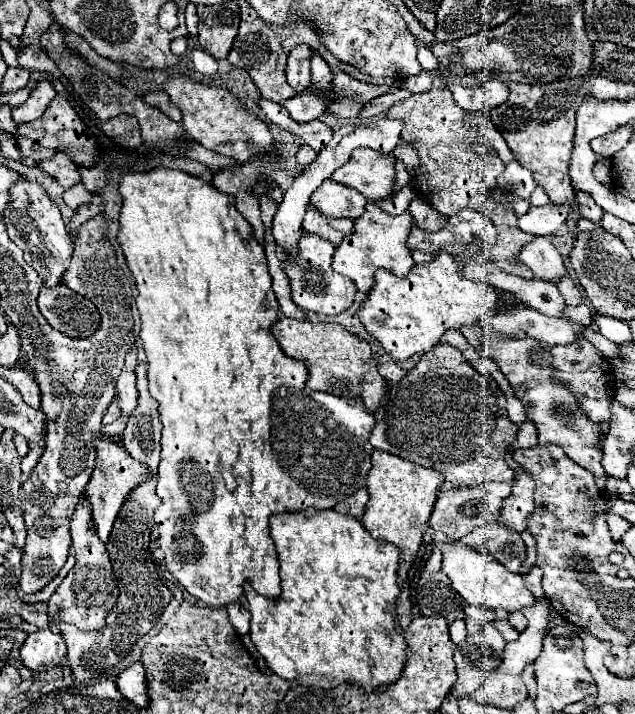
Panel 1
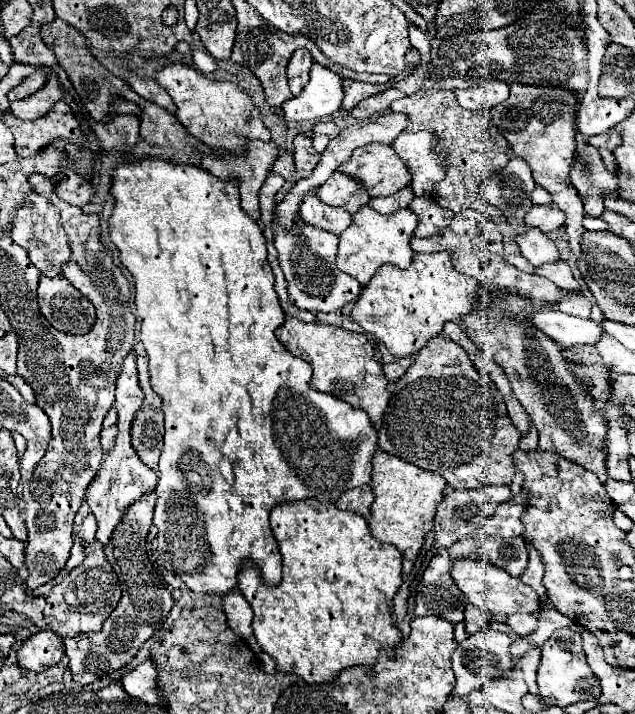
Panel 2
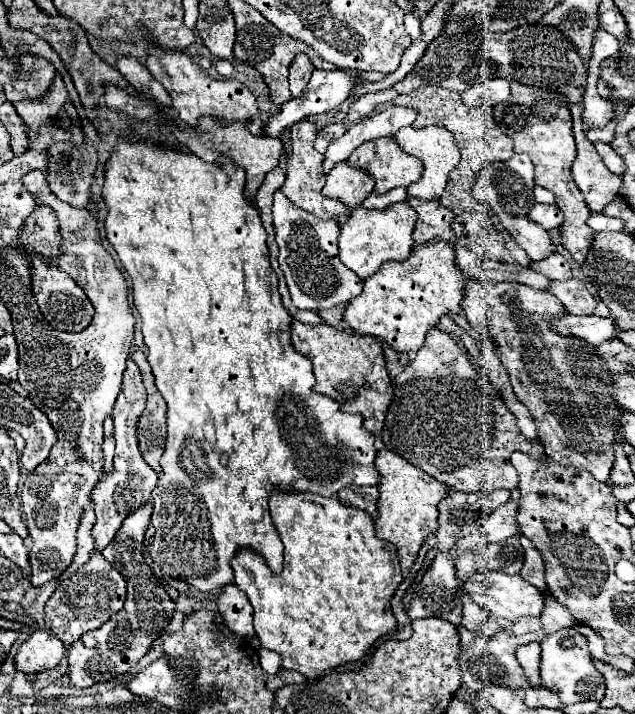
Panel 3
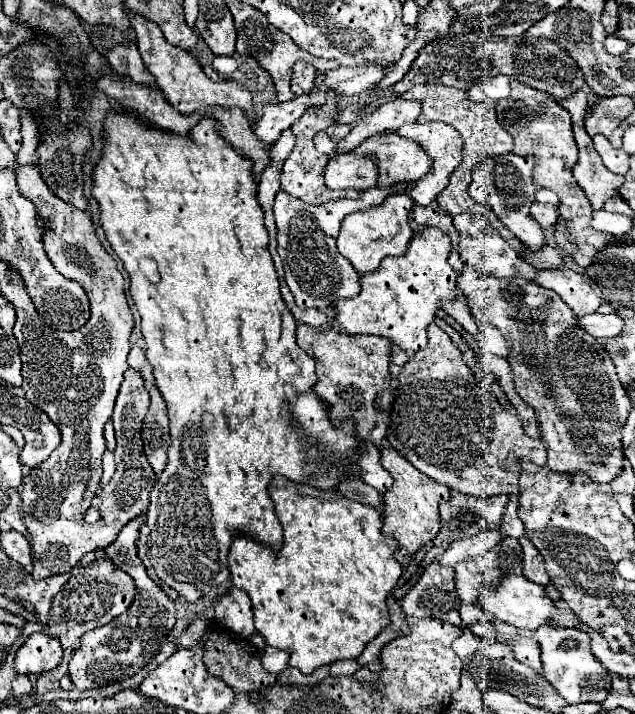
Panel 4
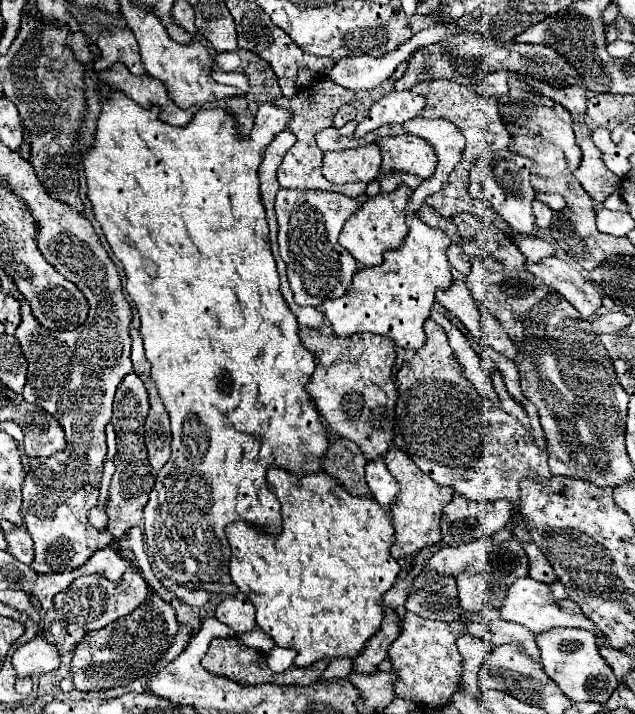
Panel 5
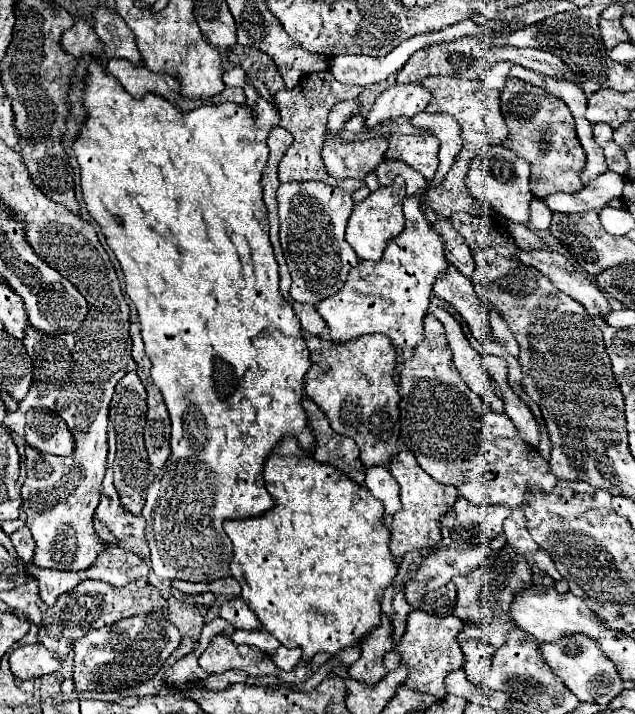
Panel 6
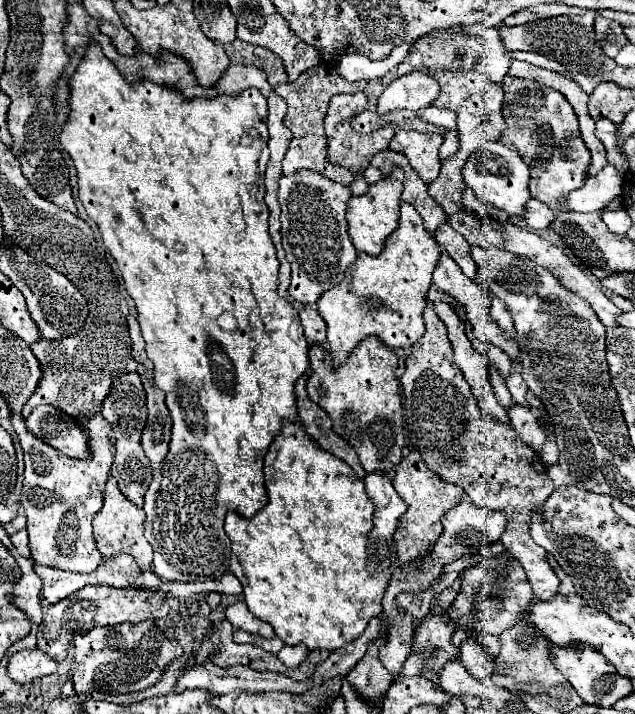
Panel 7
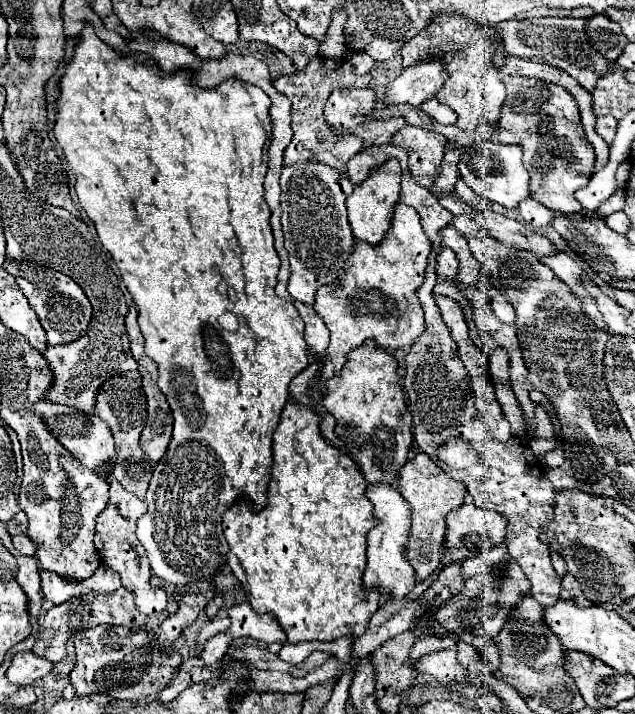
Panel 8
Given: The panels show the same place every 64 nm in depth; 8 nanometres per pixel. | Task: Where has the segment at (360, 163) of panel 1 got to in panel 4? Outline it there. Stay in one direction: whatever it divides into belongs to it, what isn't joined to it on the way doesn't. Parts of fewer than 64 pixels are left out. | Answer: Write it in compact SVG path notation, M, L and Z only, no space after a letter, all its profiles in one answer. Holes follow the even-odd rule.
M382 134L372 136L362 142L356 150L356 156L376 156L378 162L378 186L390 188L400 182L416 182L430 170L430 158L420 150L420 146L412 146L406 138L398 134Z

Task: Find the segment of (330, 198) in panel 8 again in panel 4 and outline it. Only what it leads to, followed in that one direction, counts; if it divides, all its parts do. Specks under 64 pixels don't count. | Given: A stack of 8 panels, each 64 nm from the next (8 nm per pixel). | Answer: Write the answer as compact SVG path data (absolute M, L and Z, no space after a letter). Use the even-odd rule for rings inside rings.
M374 186L372 190L366 190L358 200L342 198L328 202L328 206L308 206L306 202L292 198L282 190L276 194L274 220L278 230L278 254L284 264L286 284L300 308L324 310L336 300L346 300L360 294L360 274L348 266L348 260L344 260L336 248L340 222L352 212L380 206L392 194L396 194L394 188L380 190Z

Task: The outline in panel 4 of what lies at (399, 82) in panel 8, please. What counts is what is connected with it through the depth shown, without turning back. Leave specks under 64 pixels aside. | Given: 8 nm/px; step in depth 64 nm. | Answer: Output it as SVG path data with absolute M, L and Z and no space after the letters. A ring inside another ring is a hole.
M390 98L382 106L378 106L372 114L364 116L348 134L348 138L342 138L336 146L336 154L352 152L358 144L362 144L366 138L382 132L396 132L400 126L410 124L418 118L420 104L412 100L396 100Z

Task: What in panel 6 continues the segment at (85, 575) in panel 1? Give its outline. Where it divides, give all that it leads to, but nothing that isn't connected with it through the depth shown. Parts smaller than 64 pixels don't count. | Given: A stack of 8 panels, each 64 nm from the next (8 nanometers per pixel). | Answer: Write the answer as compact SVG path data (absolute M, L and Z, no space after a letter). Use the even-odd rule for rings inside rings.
M82 580L78 586L74 586L70 592L60 594L56 604L50 606L42 618L38 640L48 646L56 654L56 658L64 658L72 650L72 642L82 638L88 630L98 630L102 626L114 624L122 618L152 612L152 610L164 610L166 600L160 596L160 592L146 580L134 580L122 588L116 588L112 584L100 582L100 580Z

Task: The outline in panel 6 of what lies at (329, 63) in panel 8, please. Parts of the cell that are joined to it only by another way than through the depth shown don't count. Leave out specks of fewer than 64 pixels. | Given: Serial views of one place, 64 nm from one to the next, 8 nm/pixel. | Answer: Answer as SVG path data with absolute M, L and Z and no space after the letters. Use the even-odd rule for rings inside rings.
M312 72L312 74L306 74L294 90L280 90L274 96L274 102L282 116L280 124L284 130L288 130L294 136L292 146L286 150L286 154L278 166L280 182L316 180L316 182L324 182L328 186L338 186L350 194L365 186L364 180L352 178L336 180L336 178L328 176L324 170L324 164L322 164L322 156L320 156L322 144L324 144L322 136L326 132L326 122L328 122L328 114L330 114L332 106L340 100L356 98L360 92L362 92L362 88L358 88L358 86L344 86L344 84L336 82L330 72ZM286 98L288 98L288 106L286 106Z

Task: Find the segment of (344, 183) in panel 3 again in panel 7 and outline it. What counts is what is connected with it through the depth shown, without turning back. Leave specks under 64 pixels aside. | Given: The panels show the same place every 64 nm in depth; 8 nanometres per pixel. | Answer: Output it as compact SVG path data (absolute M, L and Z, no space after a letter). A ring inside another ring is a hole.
M363 92L354 94L340 94L336 98L332 98L330 108L326 112L324 118L324 128L326 128L326 140L328 140L328 162L342 166L350 172L364 172L370 166L372 156L376 156L378 152L386 150L389 147L389 142L395 134L394 124L387 124L378 130L374 130L367 135L359 135L352 130L350 122L354 116L367 109L368 98Z

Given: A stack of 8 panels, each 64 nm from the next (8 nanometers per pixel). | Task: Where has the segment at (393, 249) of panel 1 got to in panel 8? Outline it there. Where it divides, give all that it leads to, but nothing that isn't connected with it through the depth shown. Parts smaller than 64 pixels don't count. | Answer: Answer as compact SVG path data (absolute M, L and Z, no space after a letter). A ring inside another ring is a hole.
M388 160L380 168L376 168L360 186L354 188L354 192L348 196L346 206L348 206L348 222L352 228L352 236L356 242L366 242L370 246L378 246L382 238L386 236L388 228L392 226L392 214L394 206L400 196L400 164L398 160Z

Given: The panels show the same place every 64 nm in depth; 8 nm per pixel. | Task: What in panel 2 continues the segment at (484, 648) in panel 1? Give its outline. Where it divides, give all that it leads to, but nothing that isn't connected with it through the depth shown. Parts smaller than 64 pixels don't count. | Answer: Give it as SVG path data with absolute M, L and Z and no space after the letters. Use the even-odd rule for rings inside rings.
M464 622L454 624L454 640L460 642L458 648L452 652L452 670L456 674L456 686L454 686L454 694L458 696L468 696L470 692L478 690L484 682L488 682L490 678L498 676L498 674L506 674L512 668L512 660L510 660L509 647L512 643L510 638L518 638L510 628L506 628L508 635L494 630L480 630L468 638L468 632L464 628Z

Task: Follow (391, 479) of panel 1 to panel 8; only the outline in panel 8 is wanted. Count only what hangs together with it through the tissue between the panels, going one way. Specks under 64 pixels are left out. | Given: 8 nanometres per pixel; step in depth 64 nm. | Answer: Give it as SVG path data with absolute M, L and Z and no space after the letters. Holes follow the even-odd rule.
M416 452L398 472L398 490L412 506L412 528L408 534L408 542L404 544L404 554L410 566L416 572L418 580L430 576L440 564L440 546L444 540L444 518L450 510L458 508L464 502L466 486L448 478L444 470L440 470L424 452Z

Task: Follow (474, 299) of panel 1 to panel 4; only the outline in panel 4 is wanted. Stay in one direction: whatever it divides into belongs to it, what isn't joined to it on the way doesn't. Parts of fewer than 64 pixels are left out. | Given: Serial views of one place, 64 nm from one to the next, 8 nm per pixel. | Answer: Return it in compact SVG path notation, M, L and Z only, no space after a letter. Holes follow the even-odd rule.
M426 228L420 236L414 236L406 254L400 258L384 258L380 268L372 274L362 276L362 292L356 298L348 298L344 302L332 304L336 308L336 322L344 328L348 334L376 334L392 340L402 350L422 350L424 348L424 336L426 328L434 322L436 312L442 308L444 300L456 298L456 278L458 272L448 264L450 256L450 238L436 228Z

